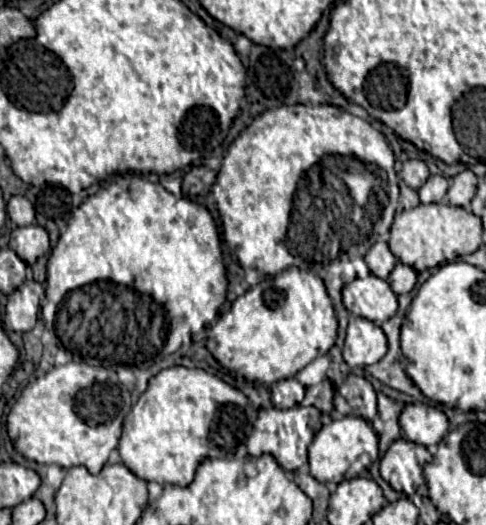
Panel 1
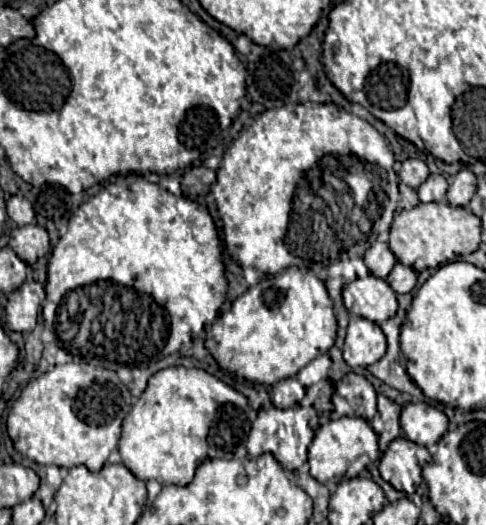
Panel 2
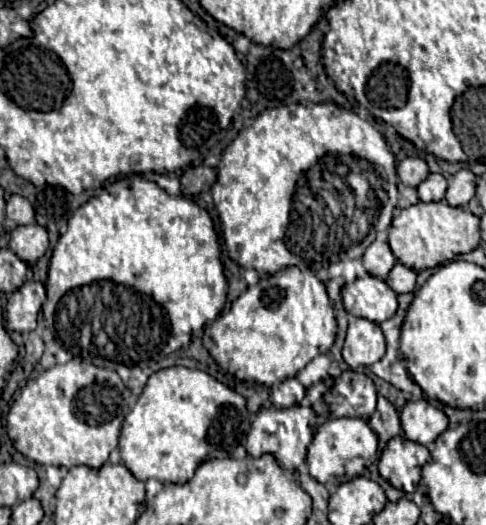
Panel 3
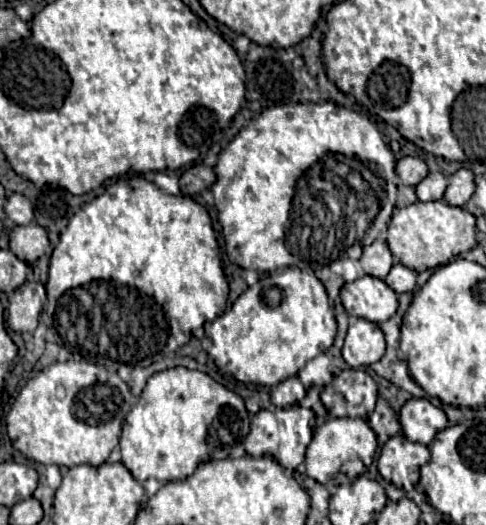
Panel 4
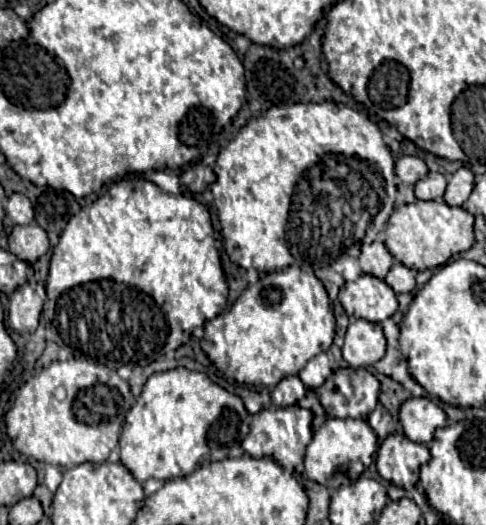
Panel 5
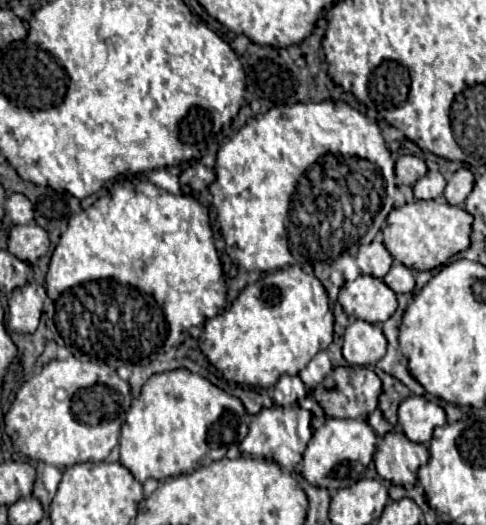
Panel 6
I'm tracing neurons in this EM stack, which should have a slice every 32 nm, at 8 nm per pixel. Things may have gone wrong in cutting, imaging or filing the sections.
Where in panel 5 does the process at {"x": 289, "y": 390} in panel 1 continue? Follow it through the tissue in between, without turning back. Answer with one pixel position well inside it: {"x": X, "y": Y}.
{"x": 286, "y": 394}

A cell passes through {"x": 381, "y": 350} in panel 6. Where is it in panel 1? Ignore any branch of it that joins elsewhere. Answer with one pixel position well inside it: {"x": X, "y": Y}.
{"x": 366, "y": 344}

